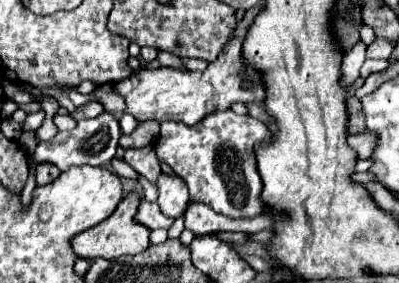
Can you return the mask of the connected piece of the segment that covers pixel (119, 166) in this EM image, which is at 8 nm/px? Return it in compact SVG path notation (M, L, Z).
M114 157L110 163L112 163L112 169L116 171L116 175L124 175L124 177L130 177L130 179L136 179L138 177L138 173L124 159L116 159Z

